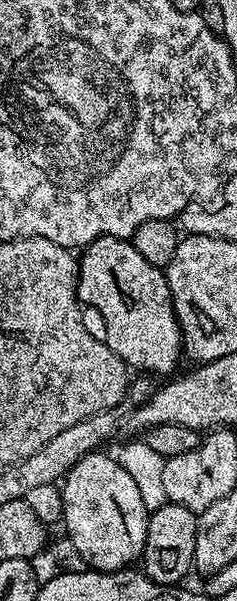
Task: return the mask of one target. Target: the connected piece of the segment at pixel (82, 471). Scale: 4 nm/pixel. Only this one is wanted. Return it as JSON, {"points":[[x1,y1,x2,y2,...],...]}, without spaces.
{"points":[[103,452,85,454,70,469,61,483,62,520,66,526,65,537,72,540,76,552,92,570,102,570,110,574,114,570,133,567,141,559,148,536,148,520,151,511,147,510,140,497,136,480,124,472,117,457,110,458]]}

